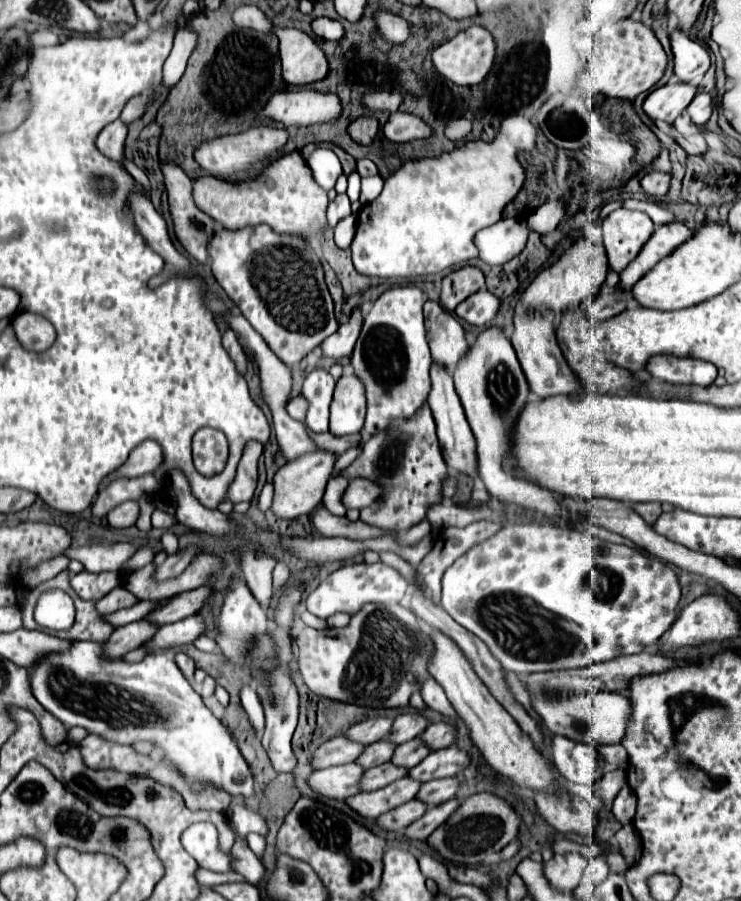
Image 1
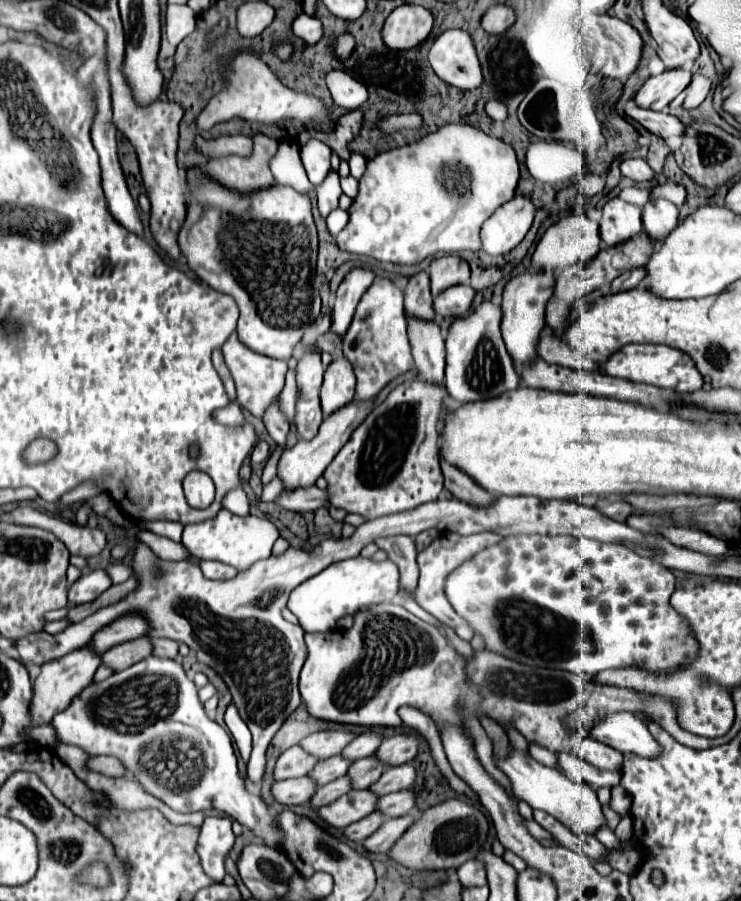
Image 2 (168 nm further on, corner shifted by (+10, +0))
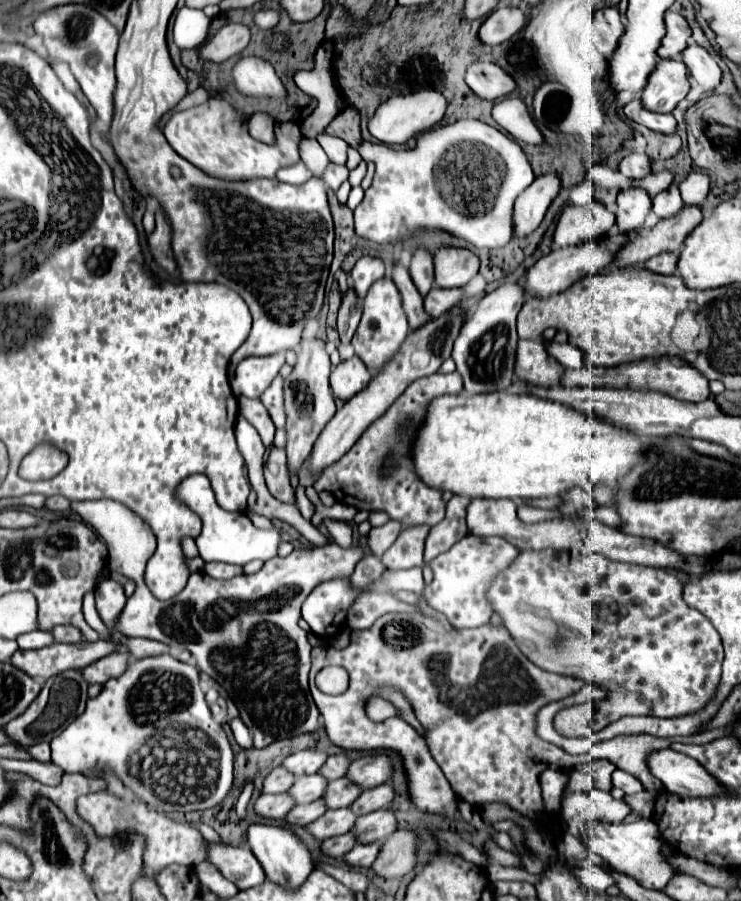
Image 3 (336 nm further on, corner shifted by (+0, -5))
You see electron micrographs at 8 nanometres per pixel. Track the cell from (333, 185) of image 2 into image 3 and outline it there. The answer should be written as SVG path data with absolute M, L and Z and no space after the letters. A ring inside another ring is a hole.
M329 164L327 166L327 170L325 170L325 184L333 190L333 192L337 192L339 190L339 186L349 178L349 168L347 166L337 166L337 164Z

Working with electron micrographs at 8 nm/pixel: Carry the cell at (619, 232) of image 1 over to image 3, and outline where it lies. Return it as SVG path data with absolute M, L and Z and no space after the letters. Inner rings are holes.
M625 188L617 196L617 206L617 230L633 236L635 230L643 228L645 218L651 212L651 198L645 190Z

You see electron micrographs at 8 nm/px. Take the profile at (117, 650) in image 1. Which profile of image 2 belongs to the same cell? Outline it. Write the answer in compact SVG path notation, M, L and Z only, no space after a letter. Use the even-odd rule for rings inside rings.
M87 647L75 649L73 653L67 653L57 661L47 661L45 665L41 665L41 673L33 685L33 725L45 725L53 719L53 715L65 711L69 707L69 701L91 683L93 673L97 671L99 665L101 665L99 655Z

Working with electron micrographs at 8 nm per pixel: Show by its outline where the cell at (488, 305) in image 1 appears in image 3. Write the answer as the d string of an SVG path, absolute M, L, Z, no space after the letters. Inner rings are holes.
M433 288L431 294L427 294L427 298L425 298L425 310L433 318L439 318L445 312L449 312L451 308L463 304L465 298L467 298L465 290L461 290L461 288L451 288L451 290Z

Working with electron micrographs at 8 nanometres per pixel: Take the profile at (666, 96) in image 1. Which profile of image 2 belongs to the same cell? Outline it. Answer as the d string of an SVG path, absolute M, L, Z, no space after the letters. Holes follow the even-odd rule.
M667 69L661 75L649 77L641 89L635 93L633 101L641 109L651 109L651 111L663 111L689 83L691 83L693 73L687 69Z

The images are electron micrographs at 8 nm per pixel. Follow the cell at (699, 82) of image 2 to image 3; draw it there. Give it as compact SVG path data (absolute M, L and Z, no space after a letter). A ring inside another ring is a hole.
M691 44L685 52L683 52L685 64L693 76L693 80L697 80L697 84L701 86L703 94L713 94L715 88L721 82L721 68L717 64L717 60L701 46Z

